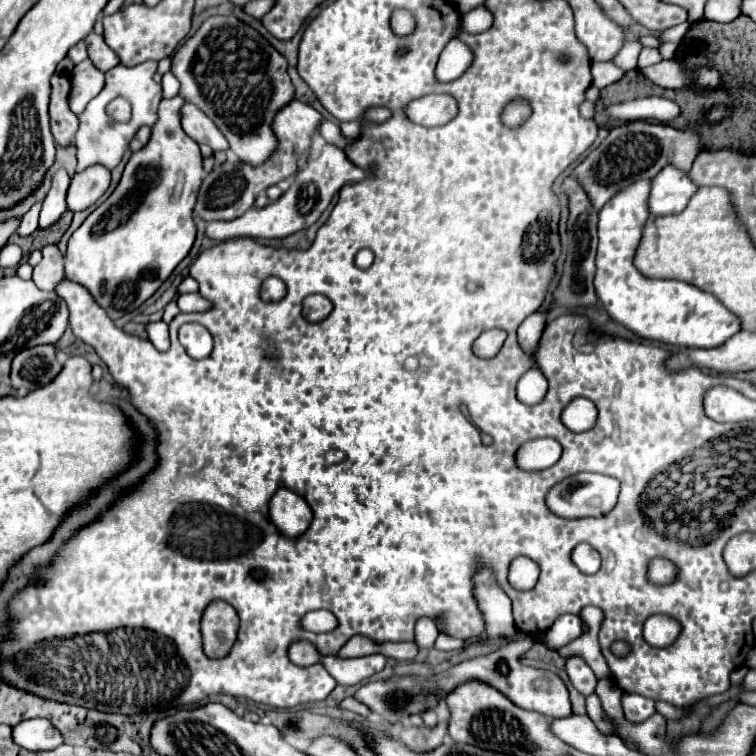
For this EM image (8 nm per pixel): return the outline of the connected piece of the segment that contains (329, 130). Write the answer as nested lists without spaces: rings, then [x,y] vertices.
[[[324,121],[324,123],[320,125],[320,135],[324,137],[326,143],[336,145],[336,147],[342,149],[342,151],[356,141],[356,139],[348,139],[348,137],[344,139],[344,135],[340,133],[340,125],[338,125],[338,123],[332,123],[332,121]]]

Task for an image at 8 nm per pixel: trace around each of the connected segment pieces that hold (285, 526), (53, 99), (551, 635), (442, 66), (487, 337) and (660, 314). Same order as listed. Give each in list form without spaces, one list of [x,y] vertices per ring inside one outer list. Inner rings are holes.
[[[280,489],[270,501],[270,519],[288,537],[302,535],[310,527],[312,517],[314,515],[306,499],[290,489]]]
[[[54,75],[50,95],[50,125],[52,135],[60,145],[68,145],[78,129],[78,117],[68,107],[68,93],[70,79],[66,75]]]
[[[566,613],[566,615],[560,615],[558,621],[554,621],[554,625],[546,631],[544,645],[548,649],[560,649],[584,633],[586,633],[584,621],[578,615]]]
[[[452,39],[440,55],[440,61],[436,67],[436,79],[440,83],[458,79],[466,71],[470,59],[472,59],[470,49],[464,43],[458,43],[458,39]]]
[[[492,329],[492,331],[486,331],[480,335],[480,343],[482,343],[482,349],[488,351],[488,353],[498,353],[498,349],[502,347],[506,339],[506,331],[504,329]]]
[[[650,181],[634,183],[634,187],[626,187],[626,191],[620,191],[618,195],[614,195],[614,199],[610,199],[610,203],[606,203],[598,213],[600,243],[598,243],[598,255],[596,255],[594,287],[596,287],[596,295],[600,299],[600,305],[614,321],[622,323],[624,327],[628,327],[642,339],[660,341],[660,343],[668,343],[668,345],[676,345],[676,347],[702,347],[702,349],[718,347],[728,337],[732,337],[734,333],[740,331],[740,321],[736,319],[736,315],[732,315],[710,293],[704,293],[704,291],[696,289],[694,285],[688,285],[682,281],[648,279],[642,273],[638,273],[638,269],[632,263],[634,251],[636,251],[640,235],[642,235],[642,225],[648,219],[648,211],[646,211],[648,193],[650,193]]]

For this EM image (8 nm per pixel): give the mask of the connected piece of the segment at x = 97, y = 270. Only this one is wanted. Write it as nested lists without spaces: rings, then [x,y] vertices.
[[[180,95],[160,101],[158,119],[152,125],[152,137],[148,145],[132,153],[114,193],[86,217],[86,221],[72,233],[68,241],[64,269],[66,279],[76,281],[92,291],[94,299],[100,307],[104,307],[110,319],[120,319],[150,299],[170,277],[176,265],[188,255],[194,243],[196,223],[192,211],[202,185],[202,155],[198,143],[190,139],[180,125],[180,111],[184,103],[186,99]]]

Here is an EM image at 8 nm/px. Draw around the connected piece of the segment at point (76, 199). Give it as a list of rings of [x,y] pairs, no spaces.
[[[92,165],[76,173],[68,187],[68,209],[84,211],[94,205],[110,185],[110,171],[104,165]]]

